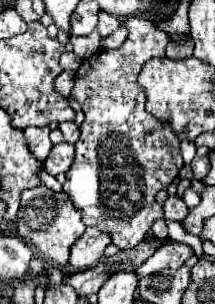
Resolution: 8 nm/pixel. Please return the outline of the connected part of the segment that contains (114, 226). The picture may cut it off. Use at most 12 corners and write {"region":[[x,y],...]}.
{"region":[[128,18],[124,46],[74,76],[86,118],[64,192],[120,250],[164,216],[184,166],[144,110],[140,68],[168,34]]}

